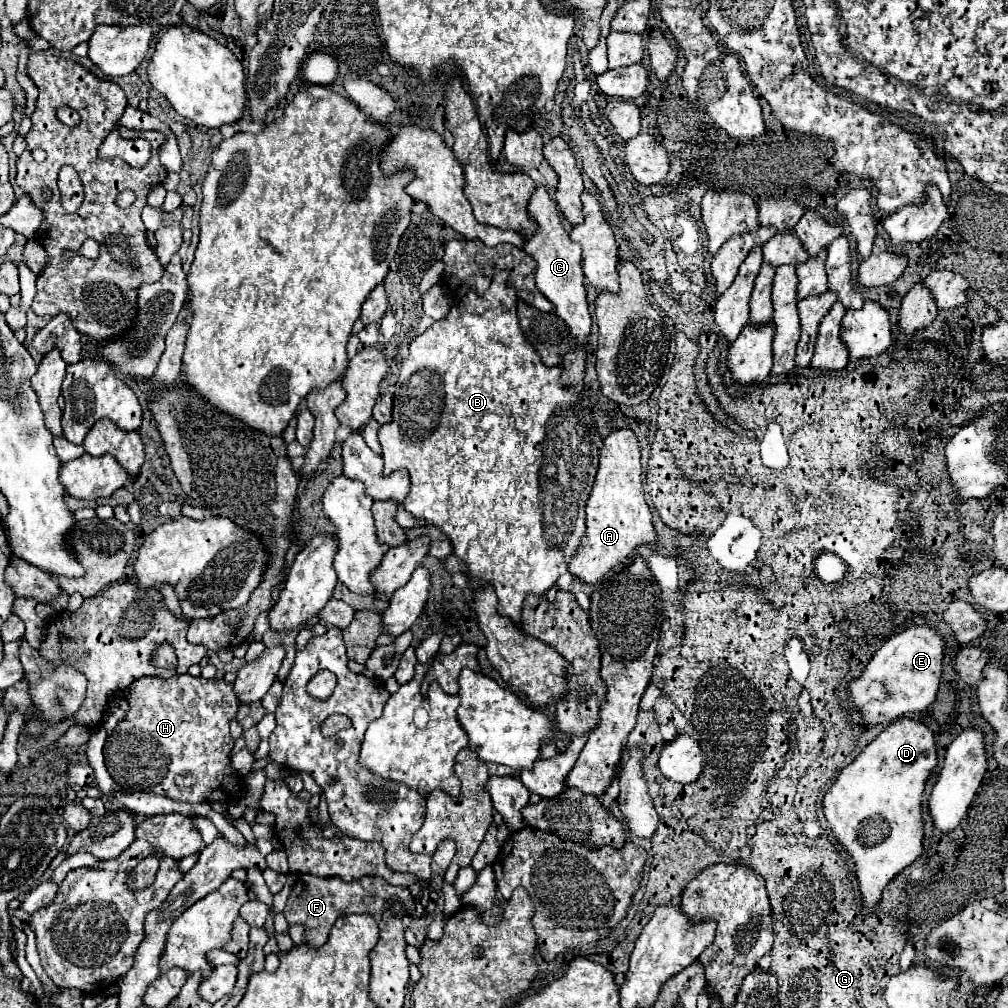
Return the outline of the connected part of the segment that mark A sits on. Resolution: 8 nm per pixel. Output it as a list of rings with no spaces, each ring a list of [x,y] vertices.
[[[618,429],[608,435],[600,449],[600,467],[586,503],[584,547],[568,565],[568,571],[580,581],[596,585],[640,545],[656,545],[656,531],[652,525],[652,513],[644,501],[640,473],[640,447],[636,435],[630,429]]]

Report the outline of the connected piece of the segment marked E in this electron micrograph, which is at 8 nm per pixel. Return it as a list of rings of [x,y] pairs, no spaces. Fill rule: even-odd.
[[[912,627],[888,639],[868,661],[860,677],[848,683],[850,707],[860,715],[864,725],[892,723],[908,713],[924,711],[934,699],[942,673],[944,641],[936,629]]]

